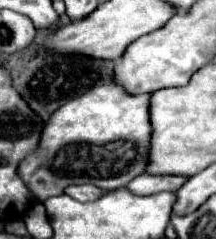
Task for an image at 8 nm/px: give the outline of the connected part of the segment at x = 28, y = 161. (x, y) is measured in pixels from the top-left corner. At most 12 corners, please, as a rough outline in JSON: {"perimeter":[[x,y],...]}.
{"perimeter":[[110,83],[62,105],[18,165],[32,203],[126,187],[150,95]]}

